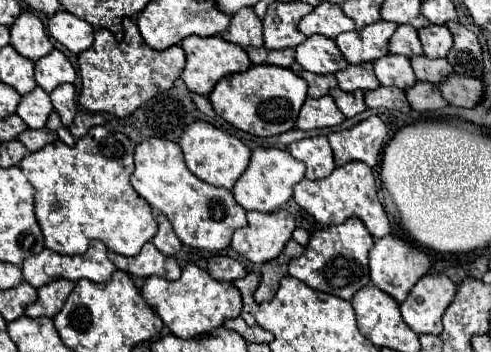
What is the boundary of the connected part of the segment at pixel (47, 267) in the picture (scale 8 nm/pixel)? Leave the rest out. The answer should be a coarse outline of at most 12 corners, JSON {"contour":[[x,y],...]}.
{"contour":[[99,240],[79,256],[49,248],[23,262],[23,278],[109,282],[117,270]]}

